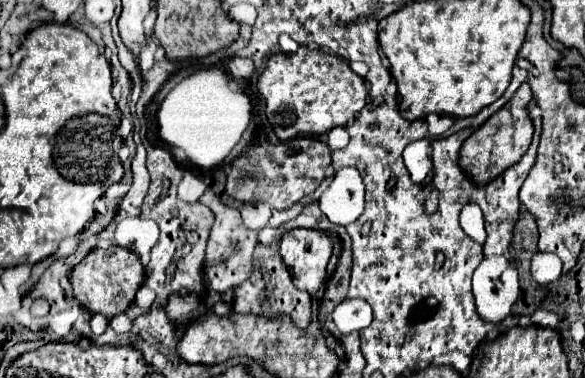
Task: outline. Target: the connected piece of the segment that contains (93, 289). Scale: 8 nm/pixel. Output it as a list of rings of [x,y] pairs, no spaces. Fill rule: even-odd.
[[[120,246],[96,248],[90,252],[70,274],[74,298],[92,314],[100,312],[106,318],[114,318],[116,314],[124,312],[136,296],[136,290],[144,284],[144,266],[140,256],[128,252]]]

